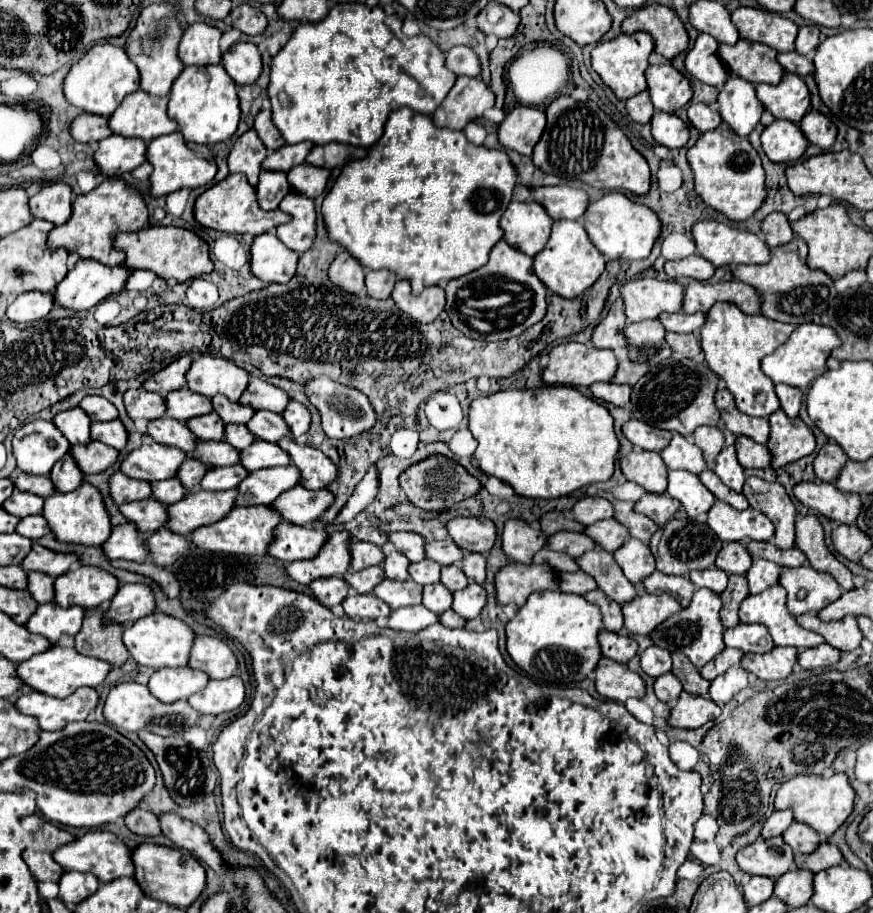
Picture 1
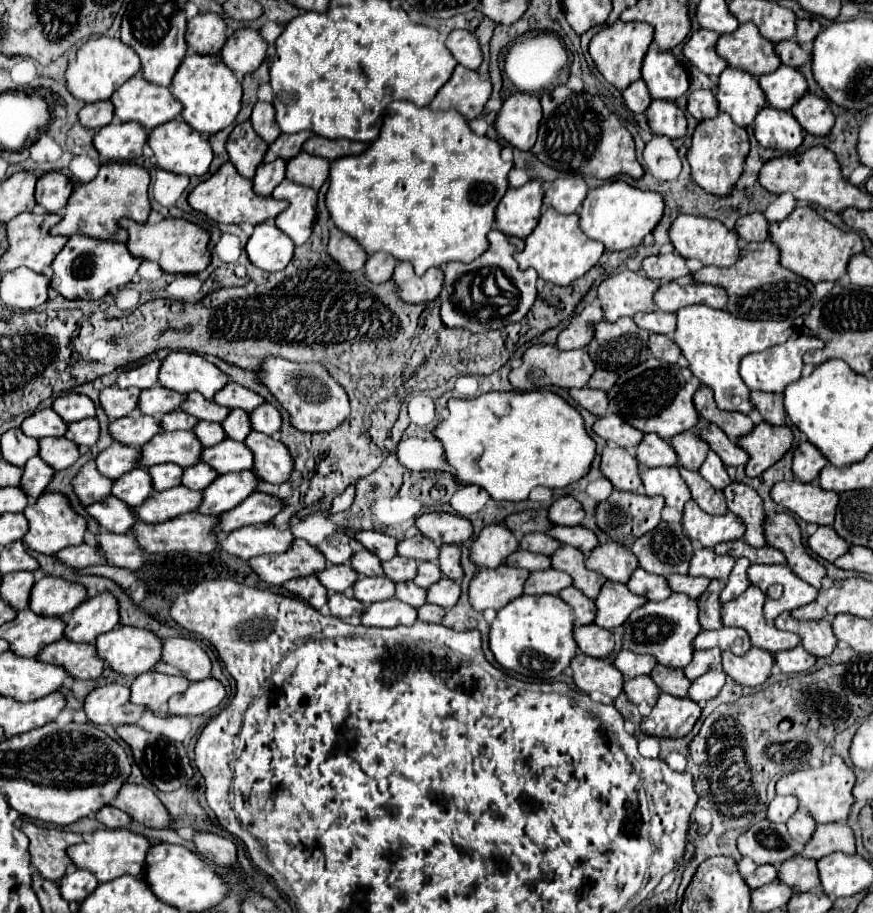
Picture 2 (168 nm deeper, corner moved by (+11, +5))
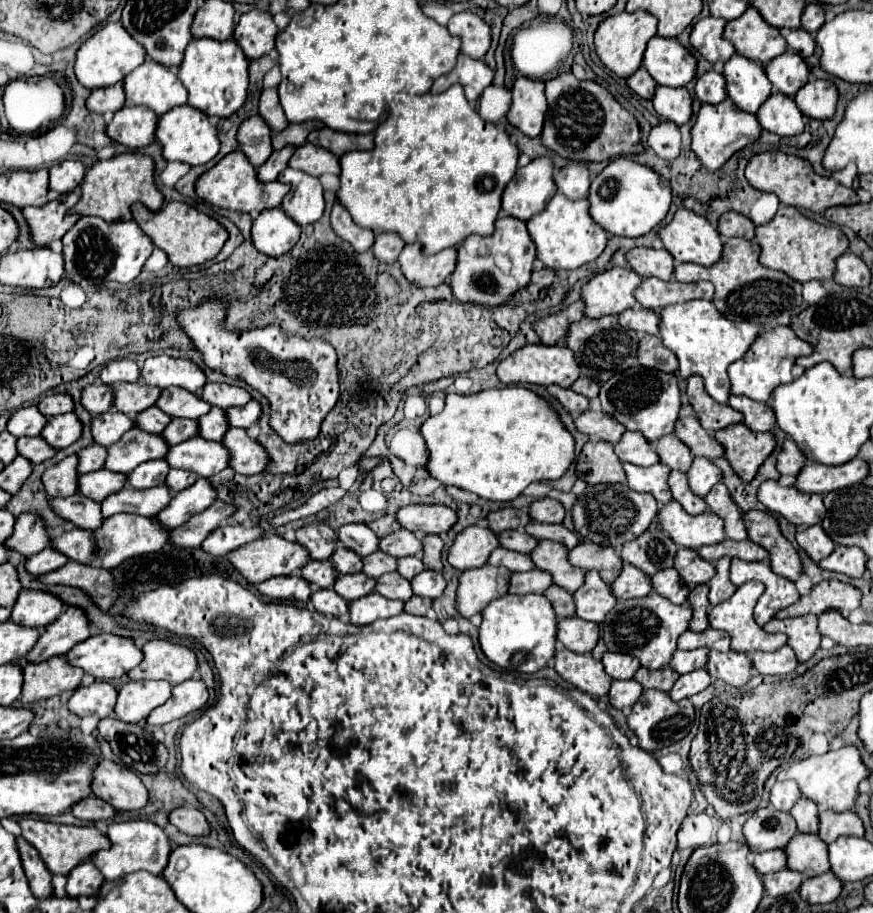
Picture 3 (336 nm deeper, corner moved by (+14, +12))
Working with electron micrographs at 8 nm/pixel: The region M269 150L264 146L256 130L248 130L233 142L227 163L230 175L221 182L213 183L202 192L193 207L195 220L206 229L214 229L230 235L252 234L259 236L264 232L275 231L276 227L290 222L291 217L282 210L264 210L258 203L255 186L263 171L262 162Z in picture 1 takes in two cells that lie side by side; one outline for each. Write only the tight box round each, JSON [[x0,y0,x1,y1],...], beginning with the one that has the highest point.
[[227,130,269,187],[193,173,291,235]]

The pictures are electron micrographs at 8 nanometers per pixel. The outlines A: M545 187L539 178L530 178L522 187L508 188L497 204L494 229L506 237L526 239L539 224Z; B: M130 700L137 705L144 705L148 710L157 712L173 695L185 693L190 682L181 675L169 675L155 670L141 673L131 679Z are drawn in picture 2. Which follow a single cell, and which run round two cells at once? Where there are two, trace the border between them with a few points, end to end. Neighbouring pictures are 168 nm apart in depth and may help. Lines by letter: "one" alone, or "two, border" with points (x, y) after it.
A: one
B: one

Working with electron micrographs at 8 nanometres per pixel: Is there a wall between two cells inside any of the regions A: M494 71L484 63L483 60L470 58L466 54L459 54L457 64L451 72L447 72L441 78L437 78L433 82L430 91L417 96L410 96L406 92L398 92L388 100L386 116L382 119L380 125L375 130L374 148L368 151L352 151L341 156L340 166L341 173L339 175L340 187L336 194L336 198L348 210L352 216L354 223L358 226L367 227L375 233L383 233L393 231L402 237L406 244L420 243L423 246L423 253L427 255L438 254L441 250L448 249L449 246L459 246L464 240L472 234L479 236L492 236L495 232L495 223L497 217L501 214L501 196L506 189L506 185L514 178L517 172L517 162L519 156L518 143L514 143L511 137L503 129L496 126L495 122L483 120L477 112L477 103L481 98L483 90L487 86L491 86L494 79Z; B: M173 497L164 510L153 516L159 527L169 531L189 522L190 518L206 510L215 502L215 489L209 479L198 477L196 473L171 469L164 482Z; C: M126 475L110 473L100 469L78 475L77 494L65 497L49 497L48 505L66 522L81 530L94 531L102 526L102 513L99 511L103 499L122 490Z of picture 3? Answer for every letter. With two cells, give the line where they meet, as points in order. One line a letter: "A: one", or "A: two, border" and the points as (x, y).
A: two, border (428, 91), (438, 93), (452, 84), (458, 84), (465, 97), (475, 106)
B: two, border (199, 479), (196, 479), (188, 487), (174, 494)
C: two, border (77, 493), (88, 497), (99, 503)

